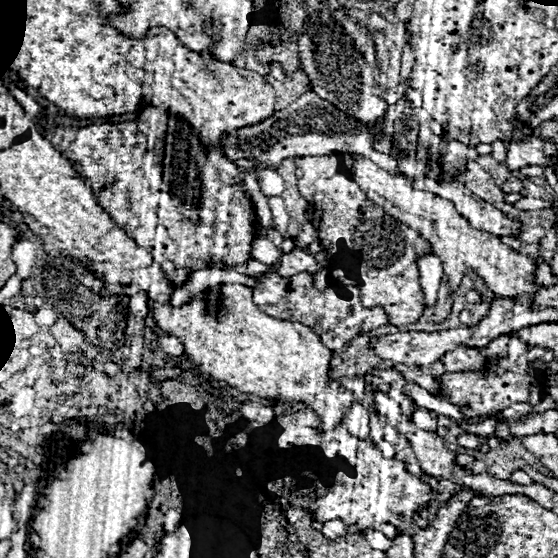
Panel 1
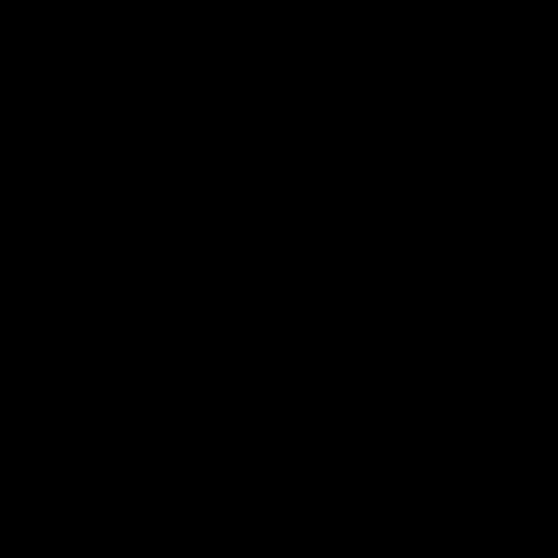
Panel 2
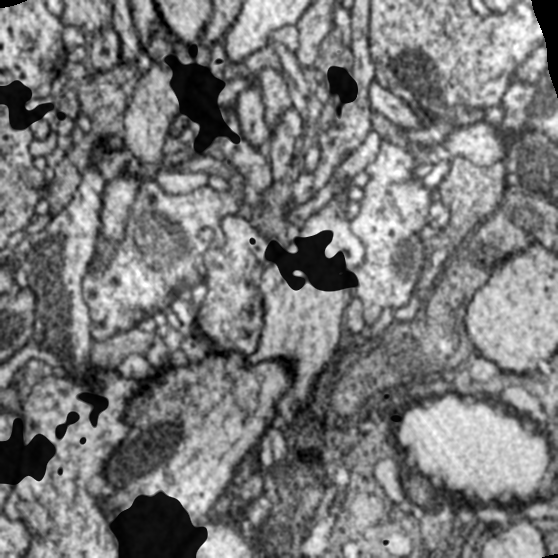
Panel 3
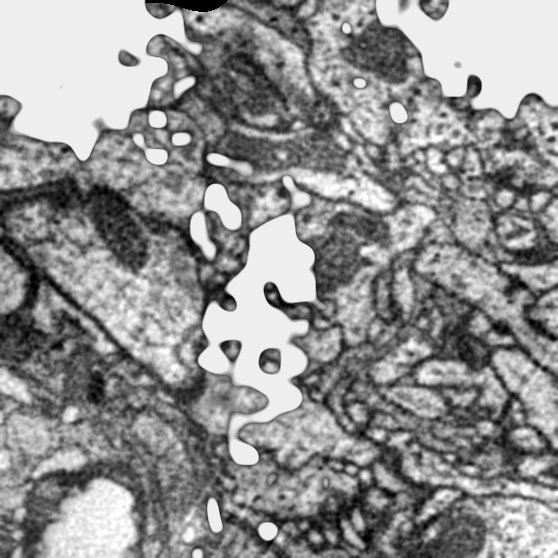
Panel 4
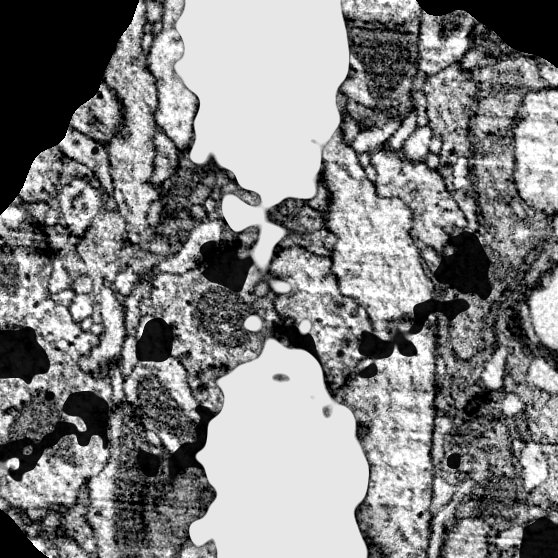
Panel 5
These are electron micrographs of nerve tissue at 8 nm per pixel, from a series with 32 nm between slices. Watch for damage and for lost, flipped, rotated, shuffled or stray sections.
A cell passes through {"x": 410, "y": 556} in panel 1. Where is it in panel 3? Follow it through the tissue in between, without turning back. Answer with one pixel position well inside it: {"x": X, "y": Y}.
{"x": 480, "y": 145}

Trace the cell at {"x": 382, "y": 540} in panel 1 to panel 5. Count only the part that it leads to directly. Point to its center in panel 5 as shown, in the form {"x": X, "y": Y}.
{"x": 398, "y": 137}

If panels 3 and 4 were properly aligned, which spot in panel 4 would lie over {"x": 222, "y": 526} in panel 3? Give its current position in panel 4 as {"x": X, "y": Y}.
{"x": 34, "y": 293}

